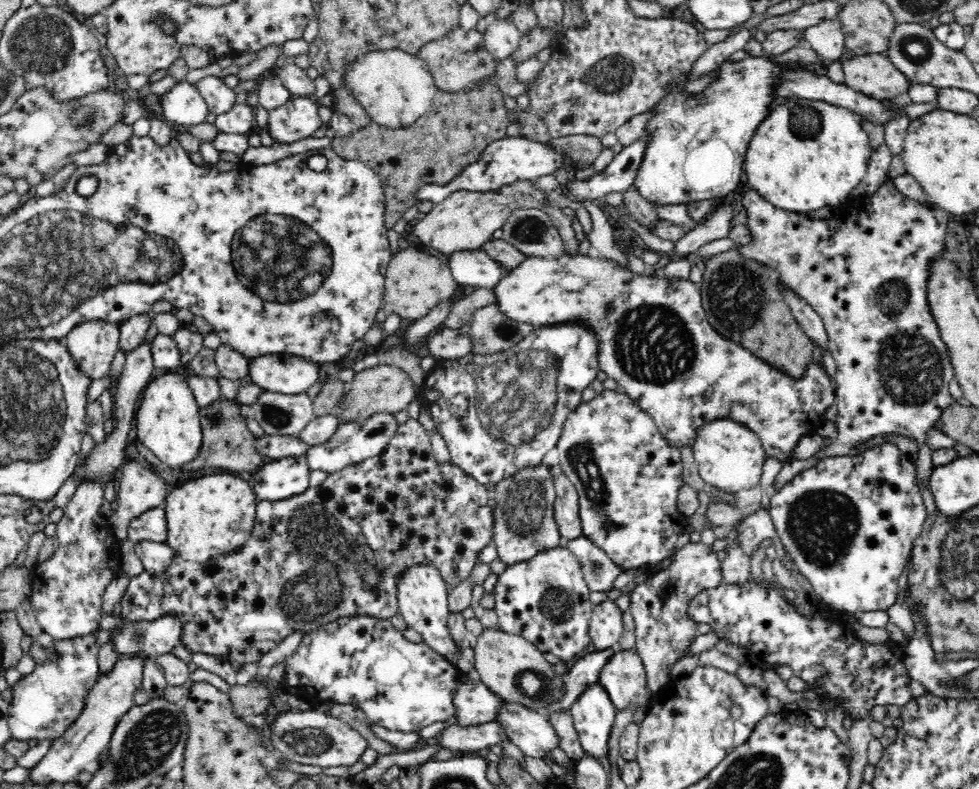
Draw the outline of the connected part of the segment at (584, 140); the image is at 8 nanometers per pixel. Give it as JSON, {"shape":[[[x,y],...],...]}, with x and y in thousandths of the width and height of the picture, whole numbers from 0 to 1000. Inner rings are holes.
{"shape":[[[599,170],[572,175],[564,180],[564,185],[582,195],[590,212],[606,208],[616,188],[614,176]]]}

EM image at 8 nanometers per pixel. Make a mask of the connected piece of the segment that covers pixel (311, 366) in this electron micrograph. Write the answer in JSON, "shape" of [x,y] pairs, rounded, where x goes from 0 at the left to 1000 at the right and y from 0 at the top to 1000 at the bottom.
{"shape":[[[274,449],[255,458],[254,475],[269,494],[287,499],[313,498],[326,482],[327,463],[311,454]]]}

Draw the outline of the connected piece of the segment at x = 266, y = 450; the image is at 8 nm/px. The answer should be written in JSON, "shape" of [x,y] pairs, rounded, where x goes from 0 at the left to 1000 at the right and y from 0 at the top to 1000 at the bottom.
{"shape":[[[270,551],[263,556],[264,573],[273,583],[312,578],[316,568],[304,553]]]}

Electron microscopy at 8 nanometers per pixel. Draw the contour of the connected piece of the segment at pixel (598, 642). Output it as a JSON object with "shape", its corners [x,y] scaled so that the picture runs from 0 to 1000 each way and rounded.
{"shape":[[[622,759],[606,771],[605,782],[601,788],[604,819],[602,825],[616,825],[632,814],[636,802],[635,781],[636,777],[633,776],[628,762]]]}

